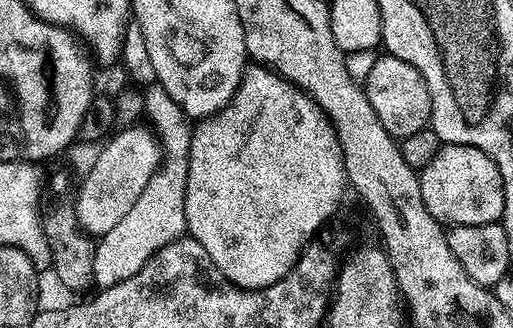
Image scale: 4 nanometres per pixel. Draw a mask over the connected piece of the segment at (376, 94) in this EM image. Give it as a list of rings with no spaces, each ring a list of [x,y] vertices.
[[[391,55],[377,56],[374,67],[370,67],[370,75],[362,84],[364,93],[370,99],[370,107],[374,107],[374,115],[378,115],[382,127],[386,127],[391,137],[403,139],[429,128],[432,119],[430,91],[422,75],[410,67],[410,63]]]

